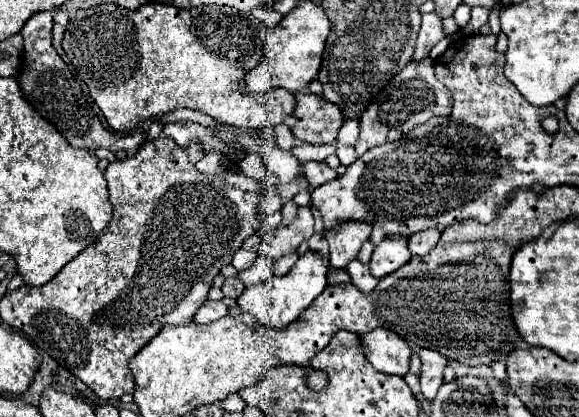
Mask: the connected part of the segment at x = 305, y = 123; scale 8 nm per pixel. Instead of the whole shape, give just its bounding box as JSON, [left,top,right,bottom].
[292,93,344,145]

